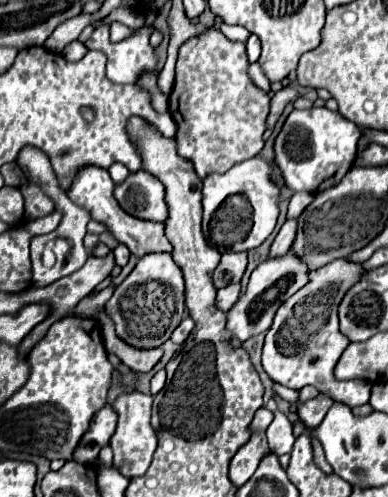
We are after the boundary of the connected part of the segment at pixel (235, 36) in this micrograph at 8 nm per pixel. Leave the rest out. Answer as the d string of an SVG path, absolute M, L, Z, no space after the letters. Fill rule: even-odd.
M222 24L220 26L220 30L230 38L230 40L240 40L240 42L244 42L248 36L250 36L250 32L246 30L246 28L242 28L242 26L230 26L230 24Z

